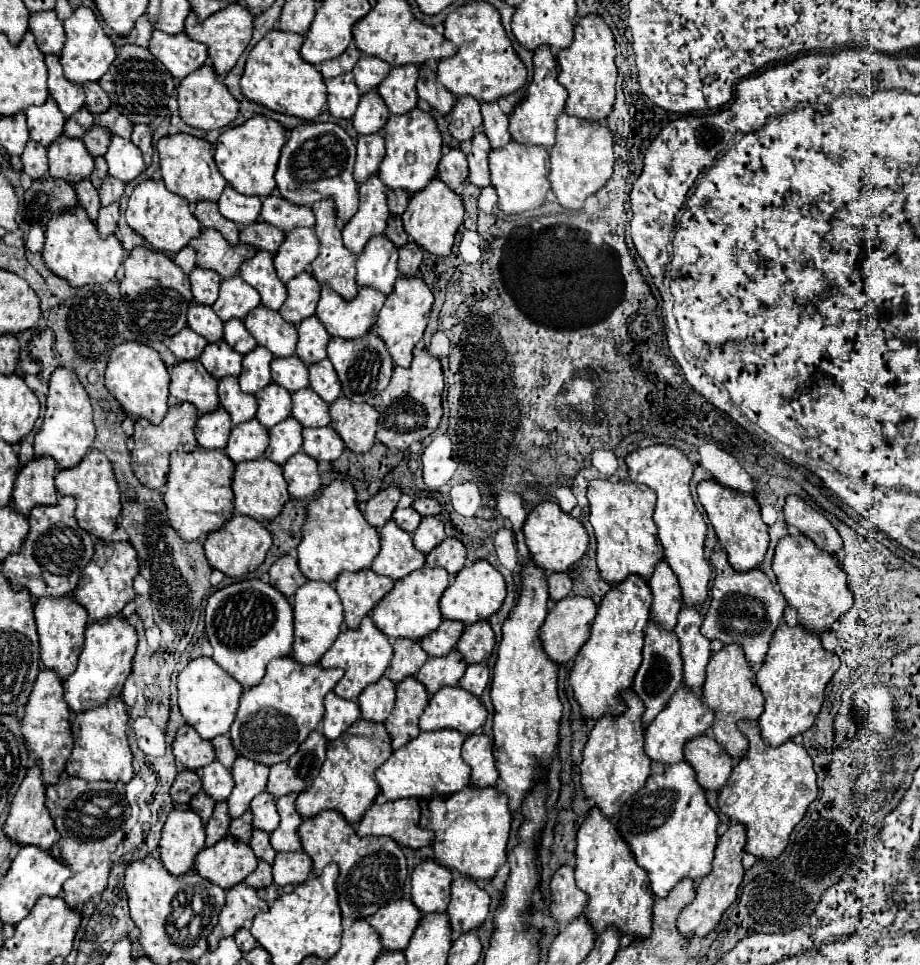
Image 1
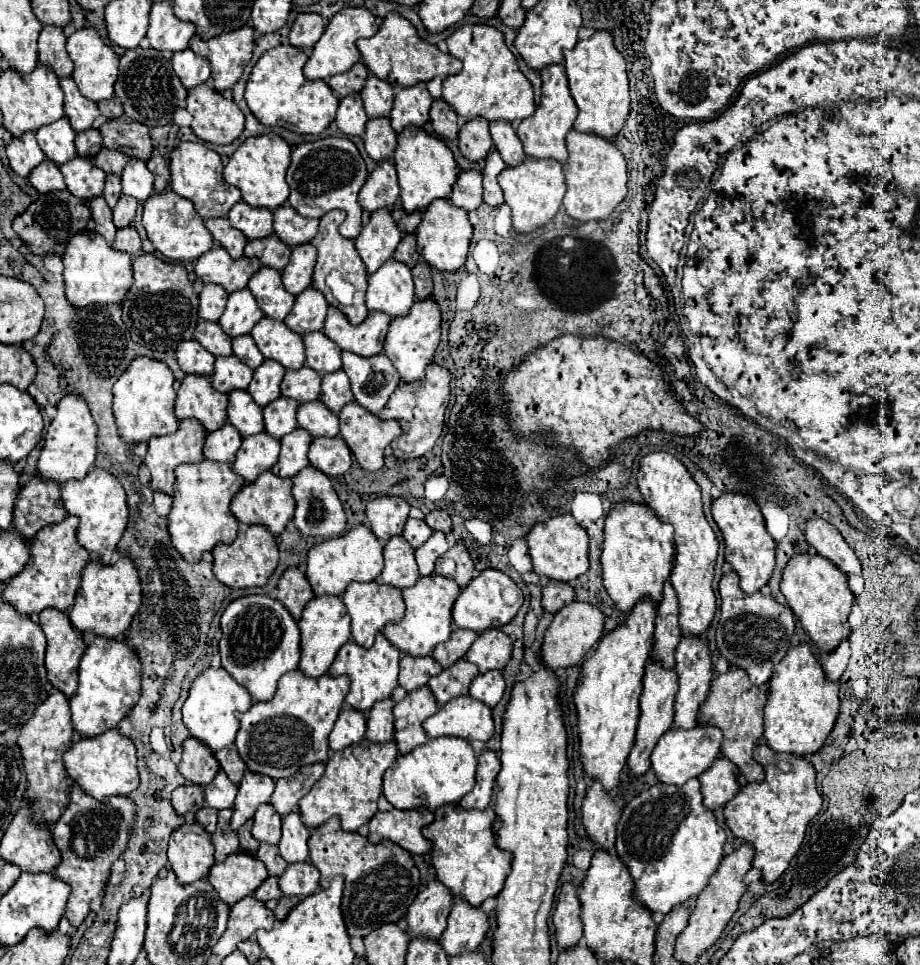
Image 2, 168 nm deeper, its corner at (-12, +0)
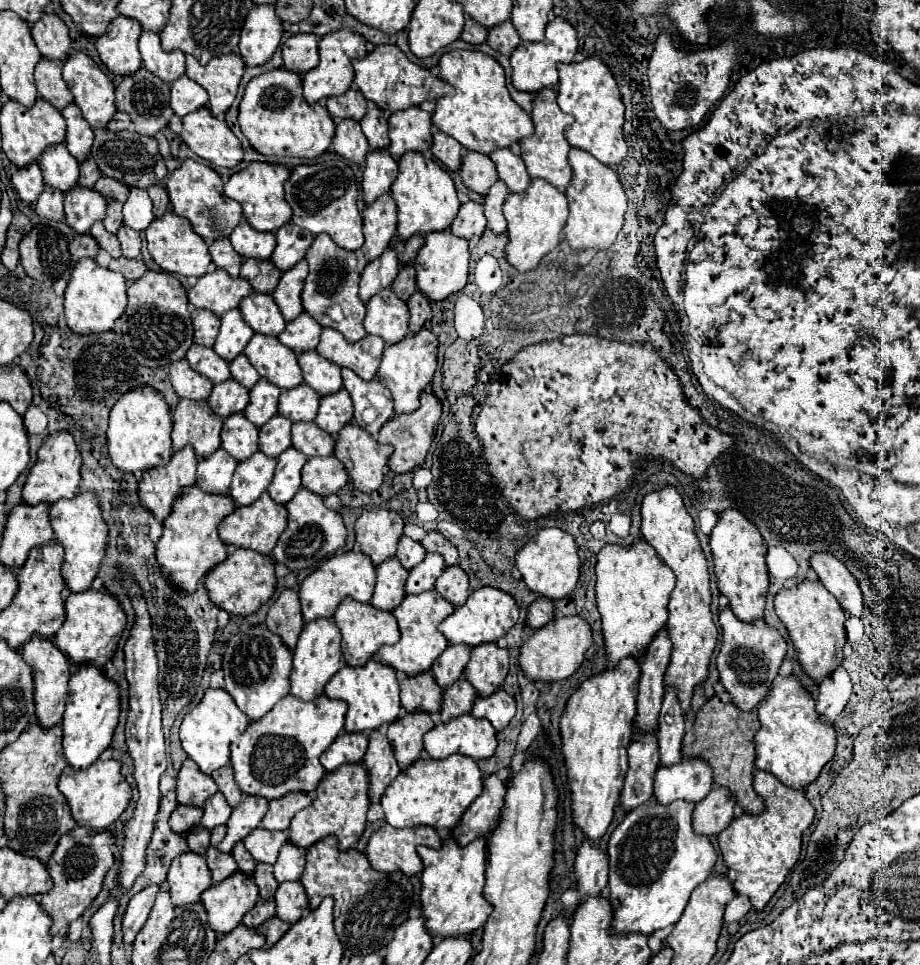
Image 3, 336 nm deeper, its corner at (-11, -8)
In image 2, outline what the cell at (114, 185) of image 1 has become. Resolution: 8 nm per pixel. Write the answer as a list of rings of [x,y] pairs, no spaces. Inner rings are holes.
[[[122,195],[118,205],[114,207],[114,225],[116,227],[130,227],[136,217],[136,207],[138,207],[136,199]]]

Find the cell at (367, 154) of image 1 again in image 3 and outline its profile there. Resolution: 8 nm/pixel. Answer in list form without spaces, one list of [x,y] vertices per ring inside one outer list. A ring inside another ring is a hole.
[[[383,193],[373,203],[365,205],[363,209],[363,251],[367,259],[375,259],[383,253],[389,245],[391,237],[395,235],[397,225],[397,205],[391,193]]]

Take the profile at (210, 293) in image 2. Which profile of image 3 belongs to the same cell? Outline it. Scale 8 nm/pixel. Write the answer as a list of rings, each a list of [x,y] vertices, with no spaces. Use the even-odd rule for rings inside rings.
[[[201,309],[197,313],[197,317],[193,319],[193,327],[195,327],[195,343],[201,345],[213,345],[219,333],[219,325],[221,325],[221,317],[217,317],[213,311],[209,309]]]

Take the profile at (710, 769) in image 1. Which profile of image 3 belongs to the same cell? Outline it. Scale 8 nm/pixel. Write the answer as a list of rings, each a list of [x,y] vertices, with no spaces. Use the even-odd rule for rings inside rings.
[[[713,787],[711,793],[701,799],[693,811],[693,829],[699,835],[719,835],[733,819],[735,797],[725,787]]]

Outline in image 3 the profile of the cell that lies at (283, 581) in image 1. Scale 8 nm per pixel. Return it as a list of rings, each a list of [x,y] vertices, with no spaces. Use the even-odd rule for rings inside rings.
[[[283,589],[277,601],[269,607],[267,621],[271,631],[279,633],[283,643],[287,647],[295,647],[299,633],[303,629],[303,615],[301,615],[301,603],[299,603],[299,593],[293,589]]]

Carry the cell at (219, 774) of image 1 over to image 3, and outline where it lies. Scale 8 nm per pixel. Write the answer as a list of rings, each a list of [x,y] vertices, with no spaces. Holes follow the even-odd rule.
[[[217,791],[211,799],[205,801],[205,813],[201,819],[201,827],[213,829],[217,825],[225,825],[229,815],[231,815],[231,807],[229,807],[227,799],[223,797],[223,793]]]

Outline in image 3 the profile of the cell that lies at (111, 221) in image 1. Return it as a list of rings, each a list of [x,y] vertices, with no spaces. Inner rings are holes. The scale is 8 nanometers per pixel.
[[[129,257],[111,259],[109,269],[123,273],[127,281],[135,281],[135,279],[139,279],[147,271],[147,267],[145,267],[145,263],[141,259],[129,259]]]

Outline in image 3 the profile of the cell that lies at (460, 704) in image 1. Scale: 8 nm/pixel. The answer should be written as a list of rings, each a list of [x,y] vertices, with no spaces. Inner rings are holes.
[[[471,713],[435,725],[425,735],[425,749],[433,759],[445,759],[453,753],[471,759],[487,759],[495,753],[495,729],[487,719],[477,719]]]

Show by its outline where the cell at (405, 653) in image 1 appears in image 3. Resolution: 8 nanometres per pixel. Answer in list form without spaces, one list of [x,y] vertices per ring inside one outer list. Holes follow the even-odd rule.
[[[431,671],[401,679],[401,705],[407,711],[439,711],[441,687],[435,683]]]

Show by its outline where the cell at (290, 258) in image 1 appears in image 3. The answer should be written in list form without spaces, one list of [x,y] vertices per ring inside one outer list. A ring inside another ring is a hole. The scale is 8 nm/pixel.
[[[301,259],[293,269],[283,273],[277,289],[273,291],[273,297],[275,297],[277,305],[279,305],[285,321],[295,319],[303,311],[301,291],[303,291],[303,281],[305,281],[307,273],[309,273],[307,261]]]

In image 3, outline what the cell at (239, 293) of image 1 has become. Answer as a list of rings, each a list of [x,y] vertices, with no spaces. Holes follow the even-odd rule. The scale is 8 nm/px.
[[[231,309],[221,317],[221,329],[217,335],[217,341],[213,349],[227,361],[235,359],[239,353],[243,353],[245,345],[253,337],[253,329],[245,323],[239,309]]]

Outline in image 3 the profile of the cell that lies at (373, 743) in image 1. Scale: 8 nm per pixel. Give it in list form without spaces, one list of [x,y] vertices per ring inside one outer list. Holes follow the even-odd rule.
[[[347,763],[331,773],[327,773],[317,789],[315,789],[315,801],[301,809],[291,825],[289,825],[289,839],[291,843],[299,845],[301,849],[311,847],[315,841],[335,835],[339,839],[339,849],[347,851],[351,849],[359,837],[365,831],[367,825],[367,809],[369,809],[369,773],[361,763]]]

